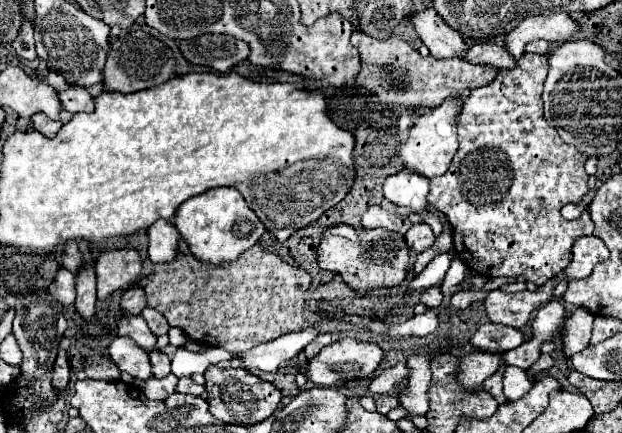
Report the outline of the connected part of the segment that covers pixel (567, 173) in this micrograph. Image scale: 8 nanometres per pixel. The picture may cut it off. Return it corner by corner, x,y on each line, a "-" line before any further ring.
522,54
516,68
500,70
490,84
468,94
458,116
460,148
448,172
430,180
428,194
428,204
452,224
456,256
472,272
490,278
522,276
536,286
542,286
570,264
574,240
594,232
588,210
578,220
564,220
560,216
564,204
580,202
588,194
588,176
584,172
586,156
562,142
558,132
542,116
542,86
548,74
546,60
540,54

